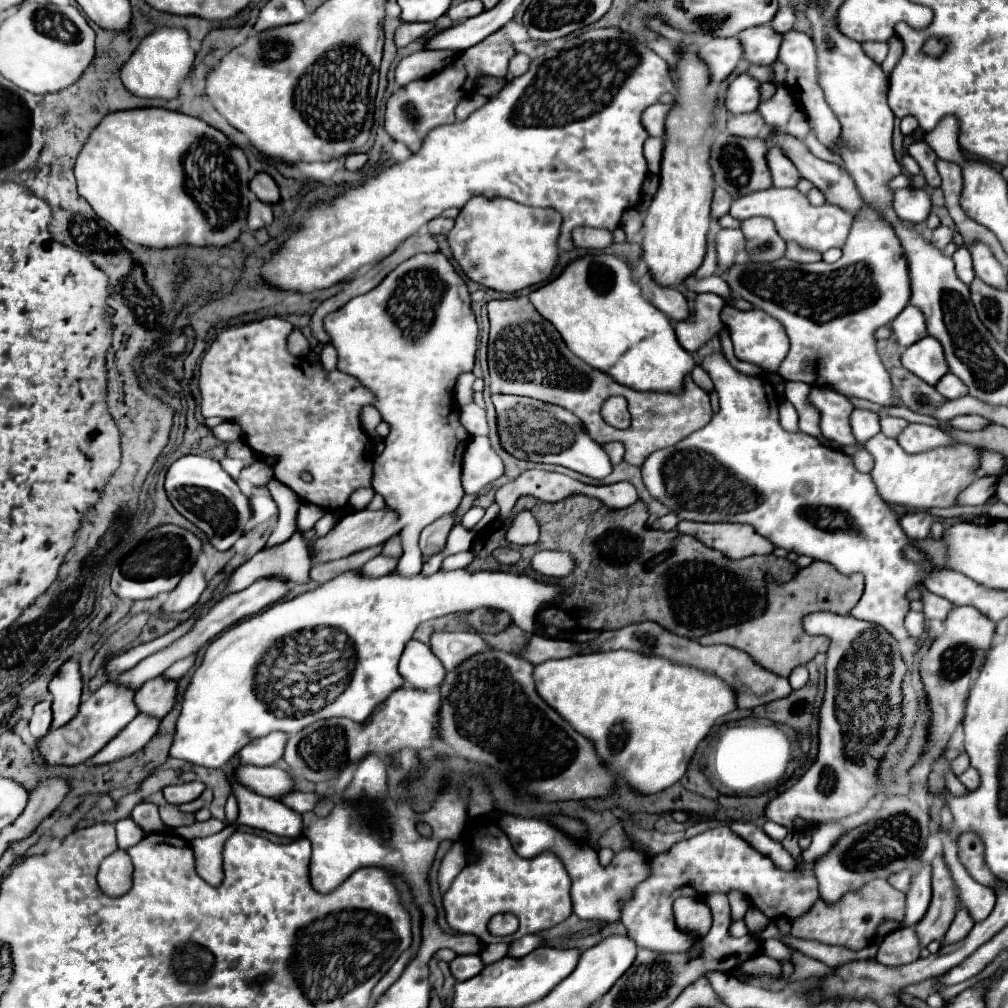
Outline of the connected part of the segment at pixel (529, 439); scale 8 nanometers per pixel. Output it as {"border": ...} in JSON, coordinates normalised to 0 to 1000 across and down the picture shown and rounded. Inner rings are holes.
{"border":[[[493,391],[487,393],[487,397],[493,407],[493,425],[495,425],[497,442],[507,452],[525,458],[555,460],[590,476],[598,476],[600,472],[606,470],[608,466],[606,454],[602,452],[596,440],[586,437],[586,433],[578,425],[578,419],[572,413],[568,413],[564,407],[553,401],[543,401],[521,393]]]}

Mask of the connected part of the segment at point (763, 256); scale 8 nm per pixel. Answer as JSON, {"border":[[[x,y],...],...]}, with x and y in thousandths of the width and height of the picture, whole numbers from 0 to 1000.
{"border":[[[741,216],[735,220],[735,228],[741,236],[745,260],[765,260],[779,254],[779,238],[771,232],[769,222],[763,216]]]}

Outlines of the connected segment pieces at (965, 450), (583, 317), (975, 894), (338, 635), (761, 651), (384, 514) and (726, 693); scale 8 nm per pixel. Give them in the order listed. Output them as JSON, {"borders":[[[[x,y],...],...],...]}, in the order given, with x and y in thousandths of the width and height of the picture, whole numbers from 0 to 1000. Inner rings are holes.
{"borders":[[[[872,429],[870,433],[866,433],[864,437],[858,438],[860,448],[866,452],[866,466],[864,476],[870,484],[870,490],[874,492],[876,498],[886,500],[886,502],[914,502],[914,504],[941,504],[947,500],[947,494],[953,486],[957,486],[965,476],[969,476],[973,472],[971,466],[971,446],[963,440],[947,440],[943,444],[928,444],[924,448],[914,448],[914,450],[900,450],[896,448],[896,444],[892,444],[890,437],[880,435],[876,429]]],[[[580,252],[564,260],[551,278],[525,290],[525,298],[535,308],[535,312],[543,315],[555,327],[561,341],[566,345],[570,353],[574,353],[588,365],[604,369],[614,381],[622,381],[624,385],[630,385],[636,389],[644,389],[644,387],[676,389],[680,371],[684,371],[686,365],[689,363],[689,357],[686,355],[686,351],[674,345],[674,339],[670,335],[664,315],[658,313],[658,310],[654,310],[648,302],[644,302],[636,294],[636,286],[626,276],[624,264],[612,254]]],[[[932,825],[932,827],[934,827],[934,833],[936,833],[936,851],[939,853],[939,859],[943,861],[943,867],[947,869],[947,877],[951,877],[953,899],[963,905],[967,915],[977,913],[987,899],[987,885],[979,879],[973,879],[971,875],[967,875],[959,867],[959,863],[951,855],[947,833],[943,829],[936,827],[936,825]]],[[[358,565],[340,567],[291,595],[273,597],[259,609],[233,619],[227,627],[221,627],[215,635],[207,637],[199,661],[193,665],[182,687],[180,710],[174,720],[168,750],[203,762],[221,762],[235,750],[237,742],[275,724],[293,728],[309,716],[332,710],[360,716],[388,685],[400,681],[400,673],[394,667],[396,651],[412,623],[422,615],[481,603],[487,607],[503,607],[509,619],[527,629],[527,615],[535,601],[551,595],[555,589],[555,579],[543,579],[523,569],[507,567],[434,565],[428,571],[420,571],[418,567],[400,571],[390,565],[376,573],[362,571]]],[[[807,558],[797,563],[781,579],[765,577],[763,601],[757,611],[743,615],[741,619],[731,619],[729,623],[717,623],[705,631],[697,631],[693,639],[721,639],[741,647],[751,659],[773,669],[783,671],[787,663],[799,661],[813,647],[820,647],[822,635],[818,631],[803,631],[797,625],[797,613],[807,607],[844,607],[856,589],[856,569],[834,569],[828,562],[820,558]]],[[[380,504],[380,506],[374,506],[374,508],[368,508],[368,506],[356,506],[356,508],[348,508],[348,510],[342,510],[338,516],[334,516],[334,520],[322,530],[322,532],[316,532],[316,534],[311,534],[309,538],[309,548],[311,552],[314,554],[314,558],[326,558],[326,556],[334,556],[334,554],[342,554],[350,548],[356,548],[360,544],[366,544],[366,542],[374,542],[374,540],[380,540],[384,538],[390,530],[394,530],[398,524],[396,524],[396,516],[392,512],[392,508]]],[[[606,645],[543,655],[531,661],[529,673],[535,690],[563,712],[572,726],[578,726],[578,730],[588,734],[594,750],[598,750],[598,756],[610,766],[612,774],[622,776],[638,788],[650,788],[674,776],[682,766],[691,740],[703,728],[711,712],[731,702],[727,683],[713,671],[695,667],[688,661],[670,659],[656,651],[638,651],[628,645]]]]}

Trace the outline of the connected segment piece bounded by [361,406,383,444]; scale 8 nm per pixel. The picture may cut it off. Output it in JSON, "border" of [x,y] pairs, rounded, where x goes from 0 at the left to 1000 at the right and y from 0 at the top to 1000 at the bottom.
{"border":[[[364,403],[364,405],[360,405],[358,421],[360,421],[362,429],[364,429],[364,431],[374,438],[374,440],[378,440],[378,438],[380,438],[380,435],[376,435],[376,433],[372,431],[372,425],[376,423],[376,419],[378,419],[378,411],[374,409],[374,405],[372,405],[372,403]]]}

